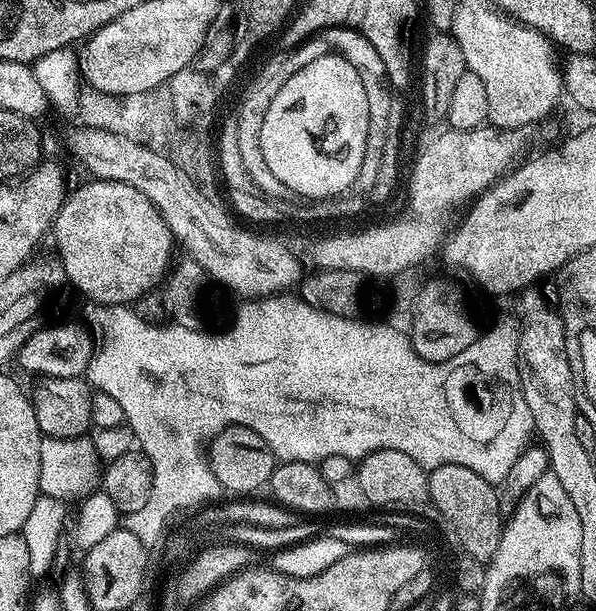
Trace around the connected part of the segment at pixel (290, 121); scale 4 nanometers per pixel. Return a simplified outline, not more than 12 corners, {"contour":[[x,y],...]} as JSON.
{"contour":[[326,54],[261,124],[269,172],[303,200],[353,184],[373,107]]}

